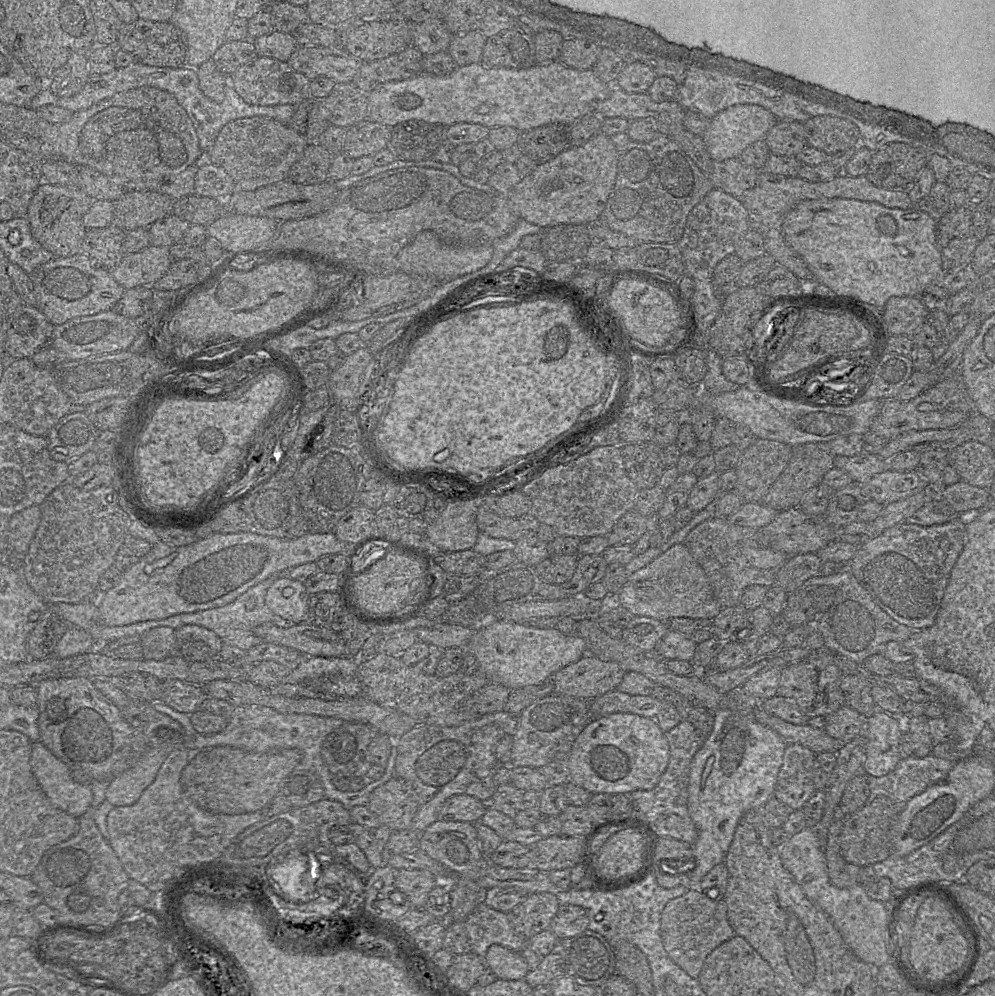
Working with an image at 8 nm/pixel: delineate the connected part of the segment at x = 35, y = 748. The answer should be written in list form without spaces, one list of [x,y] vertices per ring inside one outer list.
[[[40,741],[32,742],[30,766],[38,784],[54,807],[75,818],[91,810],[93,794],[90,784],[75,782],[71,777],[71,769]]]

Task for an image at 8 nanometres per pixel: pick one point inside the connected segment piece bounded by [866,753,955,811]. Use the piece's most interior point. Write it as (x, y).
(911, 776)

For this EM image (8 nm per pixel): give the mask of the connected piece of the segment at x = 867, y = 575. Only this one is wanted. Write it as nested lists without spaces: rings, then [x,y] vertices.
[[[960,516],[945,524],[929,527],[899,523],[860,545],[847,569],[892,619],[915,630],[931,627],[940,609],[951,570],[965,545],[967,519],[968,516]]]

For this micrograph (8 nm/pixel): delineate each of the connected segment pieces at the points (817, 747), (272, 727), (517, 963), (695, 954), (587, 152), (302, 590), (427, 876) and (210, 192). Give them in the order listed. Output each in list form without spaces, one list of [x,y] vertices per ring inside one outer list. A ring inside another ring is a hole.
[[[762,701],[761,707],[754,708],[752,715],[758,723],[777,732],[786,744],[800,744],[816,755],[823,752],[837,753],[843,746],[841,741],[829,736],[824,729],[807,724],[795,725],[766,713],[762,709]]]
[[[156,702],[153,705],[156,711],[169,716],[181,724],[185,732],[183,748],[192,753],[216,746],[231,746],[254,753],[299,749],[303,753],[303,758],[297,768],[302,768],[316,775],[323,784],[325,799],[340,802],[349,811],[355,806],[367,806],[372,791],[385,784],[394,776],[394,766],[397,757],[395,741],[393,741],[385,772],[379,780],[367,784],[363,789],[356,792],[340,791],[334,786],[332,782],[334,775],[331,774],[323,762],[321,748],[327,735],[344,723],[341,719],[310,714],[282,714],[265,706],[246,705],[234,707],[232,714],[227,719],[227,726],[222,732],[217,734],[200,734],[193,728],[189,714],[178,712],[163,702]]]
[[[499,945],[489,947],[484,963],[501,980],[523,980],[529,972],[528,965],[520,953]]]
[[[689,888],[682,896],[670,900],[662,912],[661,937],[665,950],[678,966],[696,979],[706,957],[734,935],[725,901],[712,900],[698,888]]]
[[[598,132],[579,146],[571,146],[551,158],[537,163],[526,176],[521,177],[507,193],[507,200],[512,212],[522,220],[531,224],[552,227],[558,224],[589,224],[598,221],[610,191],[614,185],[617,171],[617,150],[609,136]]]
[[[279,576],[265,595],[267,607],[279,618],[291,624],[307,620],[307,605],[310,594],[304,584],[288,577]]]
[[[401,869],[395,872],[395,887],[407,895],[411,908],[424,908],[428,894],[439,884],[445,883],[427,870]]]
[[[208,164],[198,168],[193,195],[224,200],[233,194],[233,188],[233,179],[222,167]]]

